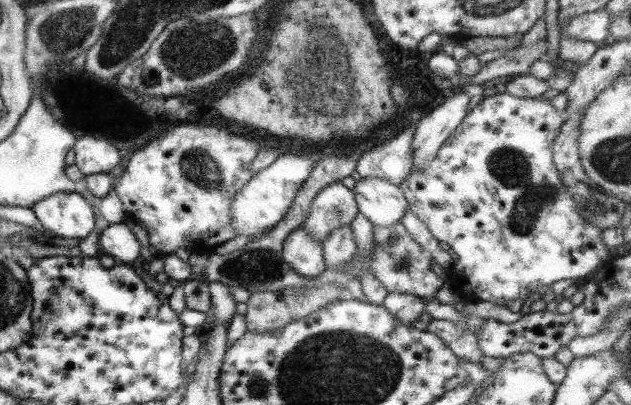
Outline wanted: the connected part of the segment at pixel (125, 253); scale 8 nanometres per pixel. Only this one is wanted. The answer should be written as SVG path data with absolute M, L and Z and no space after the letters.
M126 221L109 223L98 235L98 242L100 253L120 260L123 264L131 264L140 256L140 245L130 232Z

